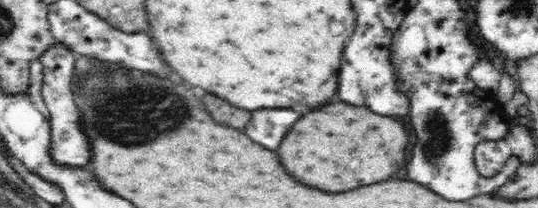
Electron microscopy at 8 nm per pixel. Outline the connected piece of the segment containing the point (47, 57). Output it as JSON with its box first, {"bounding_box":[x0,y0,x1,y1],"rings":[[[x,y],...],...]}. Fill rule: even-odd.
{"bounding_box":[40,42,88,168],"rings":[[[58,42],[55,43],[54,48],[50,48],[47,53],[43,53],[43,57],[40,58],[45,66],[42,94],[51,114],[49,156],[51,156],[51,164],[67,166],[67,168],[84,167],[88,163],[87,137],[83,137],[83,131],[79,129],[79,108],[75,104],[75,96],[72,95],[70,87],[74,67],[79,58],[81,57],[69,52]]]}

